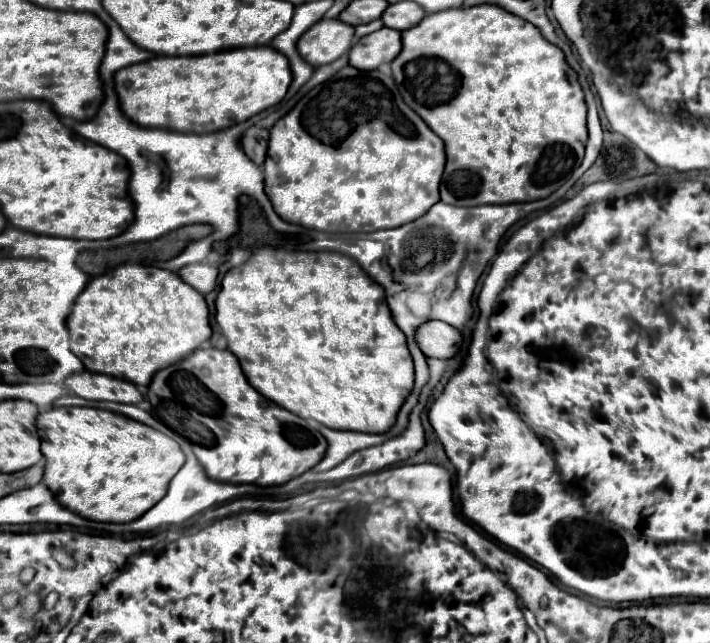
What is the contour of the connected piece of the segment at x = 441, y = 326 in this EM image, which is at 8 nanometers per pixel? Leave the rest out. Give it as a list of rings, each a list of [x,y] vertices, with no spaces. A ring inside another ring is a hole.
[[[427,321],[417,331],[417,343],[425,357],[447,361],[459,353],[463,337],[455,327],[443,321]]]

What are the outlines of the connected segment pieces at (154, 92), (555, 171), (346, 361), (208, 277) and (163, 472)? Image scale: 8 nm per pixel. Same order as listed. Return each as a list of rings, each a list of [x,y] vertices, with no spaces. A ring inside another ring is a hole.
[[[239,47],[199,57],[153,57],[153,61],[123,67],[115,75],[115,89],[123,113],[141,127],[211,133],[277,105],[291,81],[289,59],[279,51],[271,47]]]
[[[477,5],[469,9],[447,9],[439,11],[433,15],[427,15],[419,25],[403,31],[403,49],[401,53],[393,59],[391,63],[393,69],[393,79],[399,87],[399,93],[403,101],[435,131],[443,141],[445,141],[445,151],[447,151],[447,167],[443,173],[443,189],[441,189],[441,201],[449,205],[463,205],[463,207],[473,207],[473,205],[501,205],[501,203],[515,203],[515,201],[533,201],[533,199],[543,199],[549,197],[553,191],[557,191],[569,173],[577,169],[583,161],[585,153],[585,143],[587,143],[587,105],[583,97],[583,89],[577,83],[577,73],[569,67],[565,61],[565,55],[559,47],[549,43],[537,27],[533,27],[529,21],[519,19],[517,15],[497,7],[497,5]],[[453,83],[453,91],[447,97],[435,97],[435,85],[449,85]]]
[[[284,244],[278,247],[265,245],[257,251],[253,251],[253,255],[241,267],[229,269],[225,273],[225,277],[221,281],[221,291],[217,295],[217,317],[215,319],[217,319],[223,335],[227,337],[231,353],[239,359],[245,377],[257,391],[261,391],[261,395],[265,395],[273,403],[285,407],[287,411],[291,411],[303,419],[315,419],[331,429],[349,429],[349,431],[363,431],[363,433],[389,431],[397,419],[397,411],[401,409],[401,405],[405,403],[405,397],[413,389],[415,371],[413,371],[411,353],[407,349],[407,339],[401,333],[401,329],[397,327],[397,323],[393,321],[393,315],[385,301],[385,289],[377,281],[373,281],[359,267],[359,263],[351,257],[345,257],[339,253],[327,253],[327,251],[319,251],[319,253],[301,249],[290,251],[285,246]]]
[[[197,263],[197,265],[187,265],[179,271],[179,277],[193,289],[197,289],[201,295],[207,295],[215,289],[215,283],[217,283],[217,267],[209,267],[209,265],[203,265],[203,263]]]
[[[53,407],[37,417],[37,433],[41,439],[41,453],[45,457],[43,483],[53,491],[55,499],[69,511],[101,523],[129,523],[141,513],[149,511],[157,499],[163,499],[169,479],[185,463],[185,455],[177,441],[165,433],[129,419],[119,413],[93,407]]]

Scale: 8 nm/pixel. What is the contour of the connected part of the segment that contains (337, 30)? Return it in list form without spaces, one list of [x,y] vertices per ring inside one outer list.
[[[321,19],[305,31],[297,43],[297,51],[313,67],[327,65],[351,49],[353,35],[353,25],[343,23],[341,19]]]

